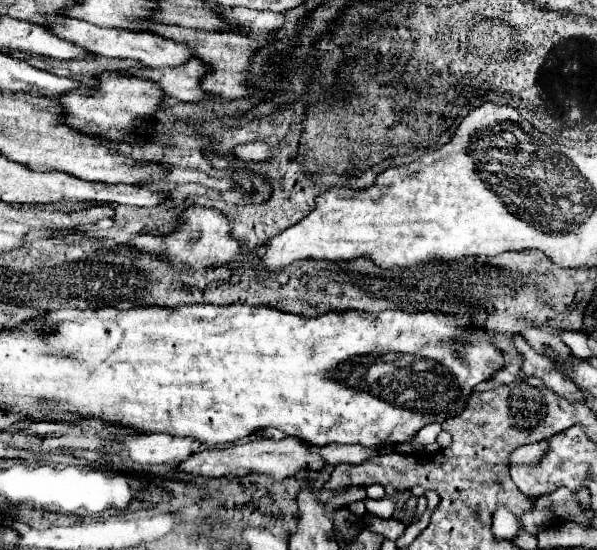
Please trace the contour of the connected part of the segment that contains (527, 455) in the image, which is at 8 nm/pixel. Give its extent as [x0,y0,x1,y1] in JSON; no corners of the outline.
[510,440,548,464]

